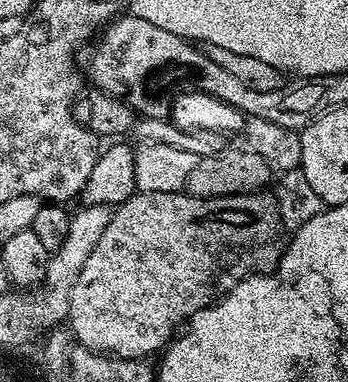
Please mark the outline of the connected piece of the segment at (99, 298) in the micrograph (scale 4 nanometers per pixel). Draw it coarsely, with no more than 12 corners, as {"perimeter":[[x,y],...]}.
{"perimeter":[[269,192],[135,193],[71,288],[67,326],[156,355],[281,263]]}

